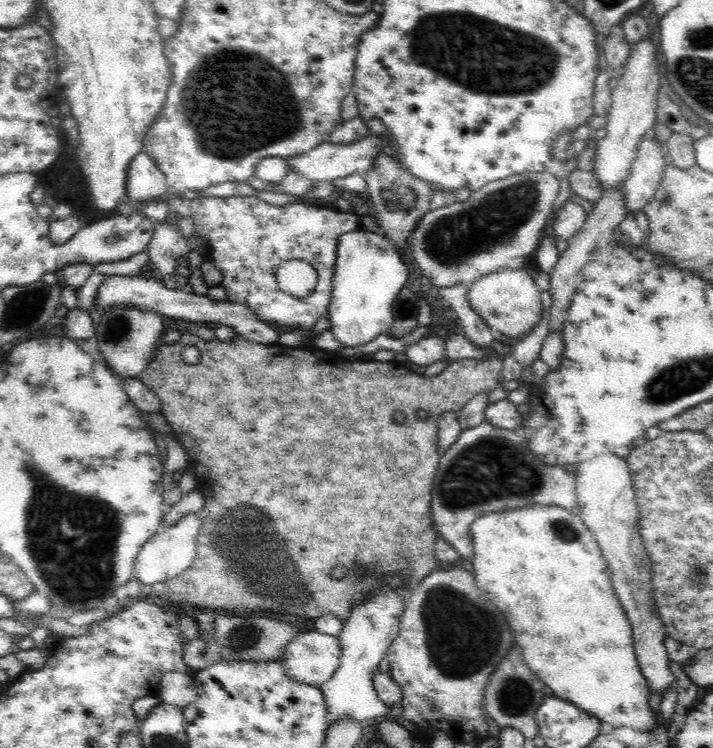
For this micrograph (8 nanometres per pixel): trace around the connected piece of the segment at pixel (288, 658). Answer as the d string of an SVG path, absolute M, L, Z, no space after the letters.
M312 629L286 646L280 663L297 682L321 687L338 670L340 659L339 638Z

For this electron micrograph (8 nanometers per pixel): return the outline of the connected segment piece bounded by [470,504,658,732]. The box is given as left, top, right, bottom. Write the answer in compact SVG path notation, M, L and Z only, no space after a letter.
M545 504L508 508L497 514L488 512L484 516L478 516L470 524L470 535L472 535L474 547L474 556L471 558L471 562L472 566L474 566L473 575L475 576L476 584L488 599L488 602L494 603L506 617L506 621L514 634L514 642L522 650L526 666L536 674L536 677L554 692L554 696L571 702L590 716L595 716L601 724L608 724L612 728L624 726L638 730L638 732L653 731L658 726L658 722L656 721L654 709L650 709L648 705L650 686L641 671L638 657L636 656L632 624L615 593L615 588L611 581L611 572L607 568L607 562L599 549L599 544L592 538L589 528L581 519L581 515L575 515L569 510L557 506L546 506Z

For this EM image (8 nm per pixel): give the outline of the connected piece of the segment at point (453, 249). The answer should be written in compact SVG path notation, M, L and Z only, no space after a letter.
M548 171L526 172L486 184L467 202L424 214L409 243L422 275L439 289L468 285L506 267L513 258L534 254L559 188L560 180Z

